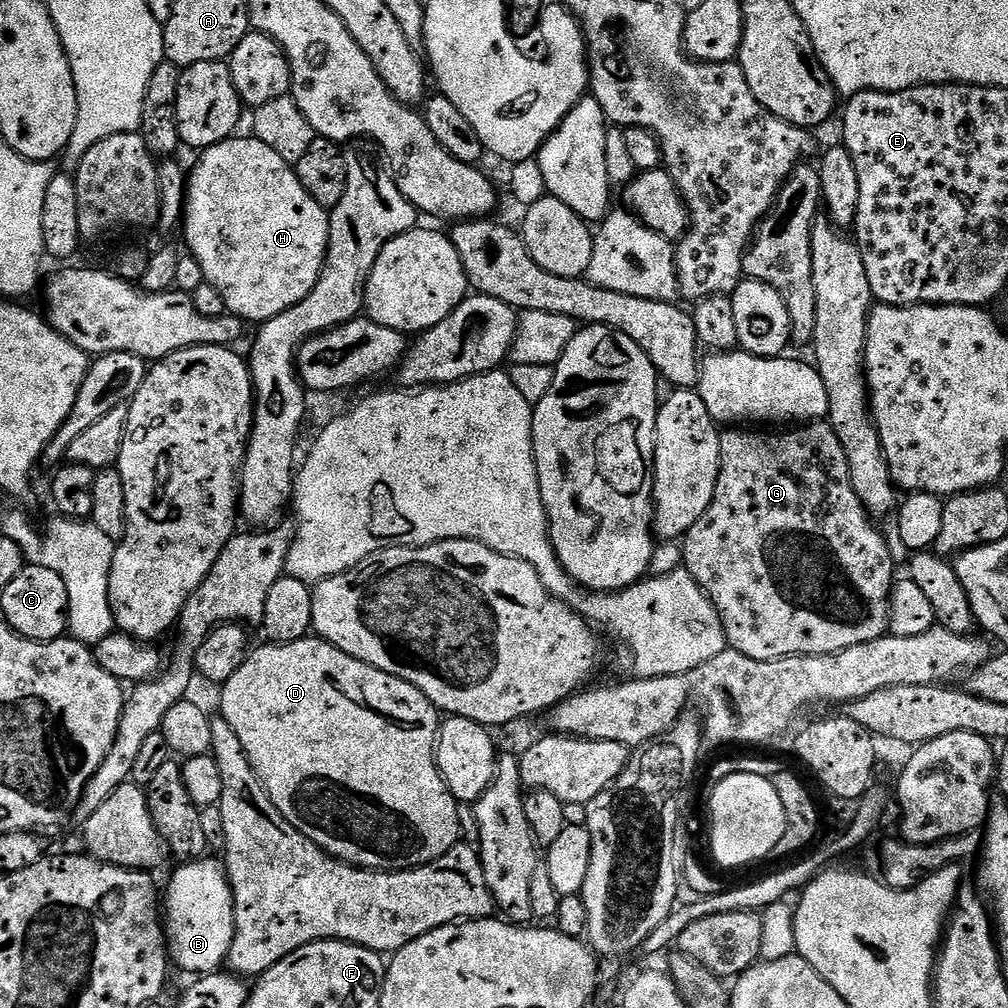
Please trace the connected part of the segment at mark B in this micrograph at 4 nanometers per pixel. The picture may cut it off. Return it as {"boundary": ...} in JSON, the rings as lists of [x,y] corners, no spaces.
{"boundary":[[[201,858],[179,865],[180,869],[172,876],[166,888],[166,899],[162,904],[162,912],[166,917],[166,935],[171,959],[180,968],[192,974],[211,974],[228,959],[232,948],[232,940],[236,937],[236,902],[232,897],[232,882],[228,878],[228,869],[219,859]]]}

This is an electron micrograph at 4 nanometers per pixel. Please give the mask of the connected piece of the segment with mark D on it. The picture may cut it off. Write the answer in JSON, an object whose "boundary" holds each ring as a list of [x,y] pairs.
{"boundary":[[[319,638],[295,640],[289,644],[264,642],[261,648],[253,647],[249,651],[246,662],[219,689],[219,715],[238,734],[238,742],[242,742],[242,750],[250,758],[252,768],[258,774],[262,786],[270,794],[274,806],[282,810],[282,818],[290,822],[306,838],[310,838],[324,852],[329,852],[337,860],[346,864],[355,864],[358,868],[371,868],[394,872],[410,868],[423,868],[425,864],[433,864],[442,858],[461,839],[462,825],[458,822],[458,801],[452,797],[452,791],[446,786],[440,768],[436,765],[436,737],[440,735],[442,723],[441,713],[410,682],[402,678],[394,678],[394,674],[386,674]]]}

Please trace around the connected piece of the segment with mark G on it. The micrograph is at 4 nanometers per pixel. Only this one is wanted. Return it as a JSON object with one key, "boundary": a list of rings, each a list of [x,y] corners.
{"boundary":[[[808,422],[803,426],[796,426],[793,432],[744,432],[748,430],[724,430],[720,433],[720,473],[718,474],[718,482],[714,490],[714,498],[710,502],[710,506],[706,510],[706,514],[702,514],[702,518],[698,518],[698,522],[688,533],[682,537],[682,545],[684,544],[684,560],[683,567],[698,582],[698,586],[710,598],[710,602],[718,610],[718,614],[722,618],[724,633],[728,639],[728,648],[733,652],[741,652],[746,654],[746,658],[754,658],[755,660],[781,660],[787,656],[821,656],[822,654],[834,654],[846,650],[850,646],[858,646],[862,642],[870,642],[874,638],[882,638],[886,635],[890,628],[890,617],[892,614],[892,586],[894,577],[898,572],[898,565],[891,561],[890,548],[884,537],[883,531],[879,527],[876,528],[873,517],[864,508],[858,494],[854,494],[854,482],[850,478],[850,466],[846,462],[846,450],[842,450],[842,442],[838,442],[838,434],[834,434],[832,425],[827,422]]]}

